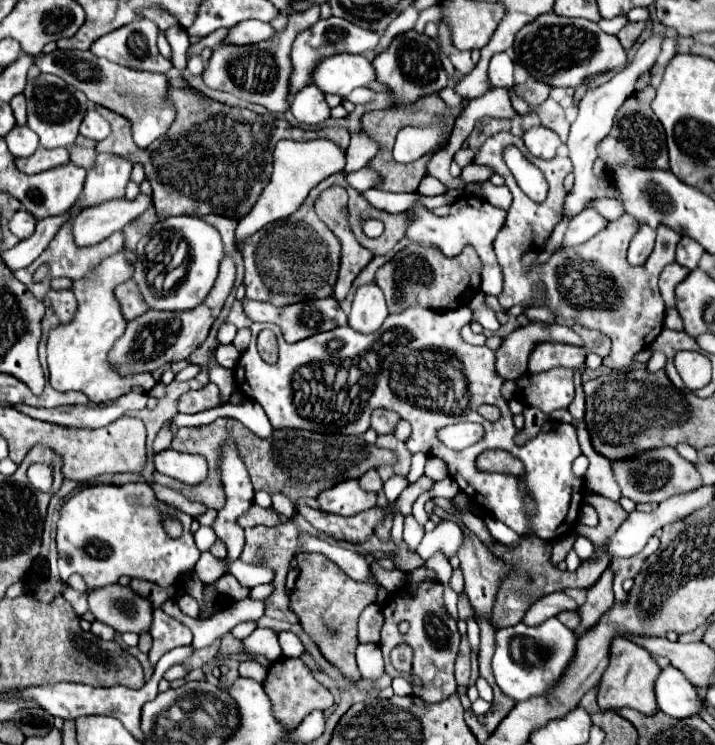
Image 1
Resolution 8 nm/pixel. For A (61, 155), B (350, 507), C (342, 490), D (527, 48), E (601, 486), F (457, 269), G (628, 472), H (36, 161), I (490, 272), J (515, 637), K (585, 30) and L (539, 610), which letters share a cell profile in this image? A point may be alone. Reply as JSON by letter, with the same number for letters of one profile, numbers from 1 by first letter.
{"A":1,"B":2,"C":2,"D":3,"E":4,"F":5,"G":6,"H":1,"I":7,"J":8,"K":3,"L":9}

